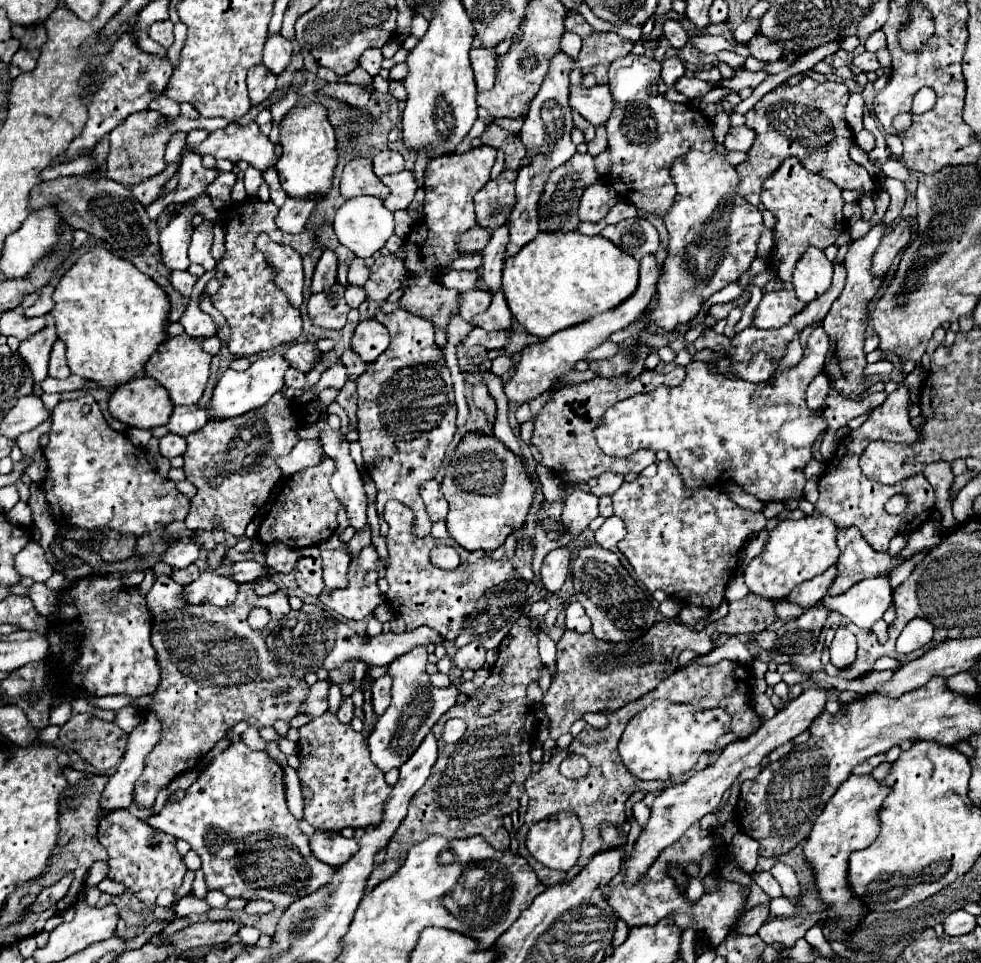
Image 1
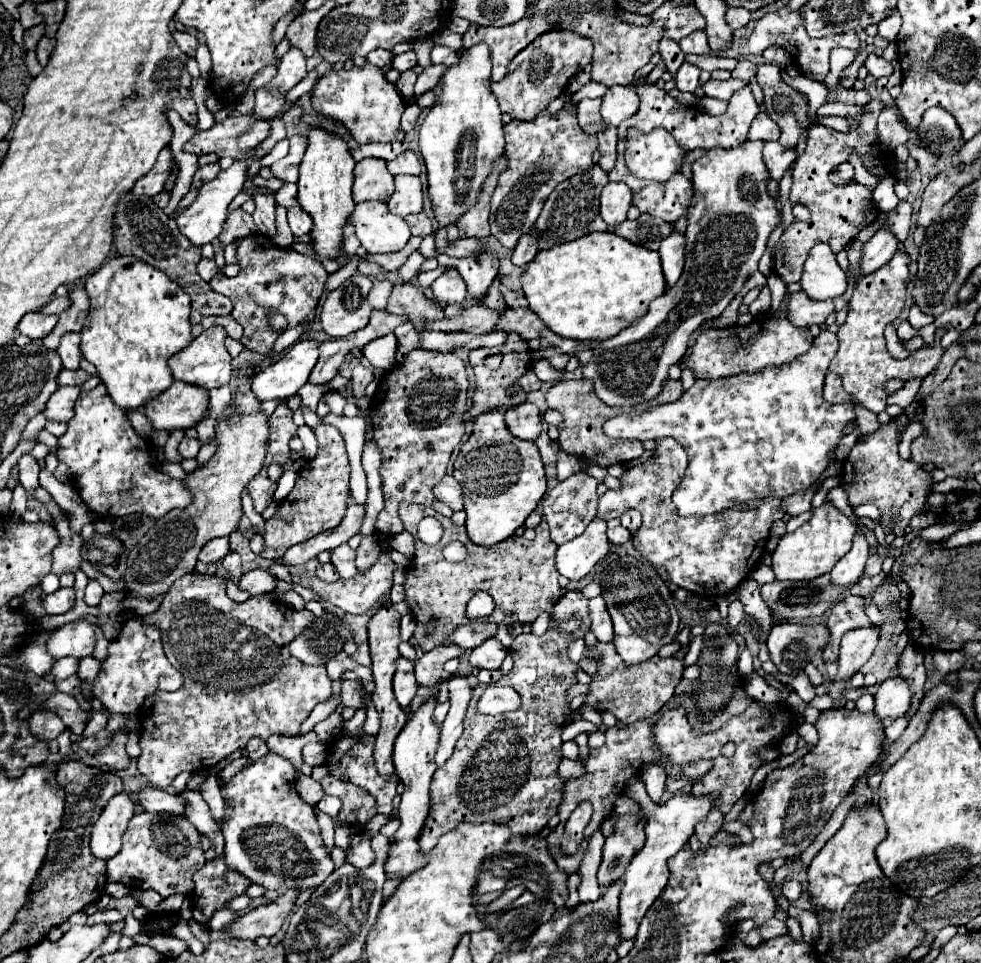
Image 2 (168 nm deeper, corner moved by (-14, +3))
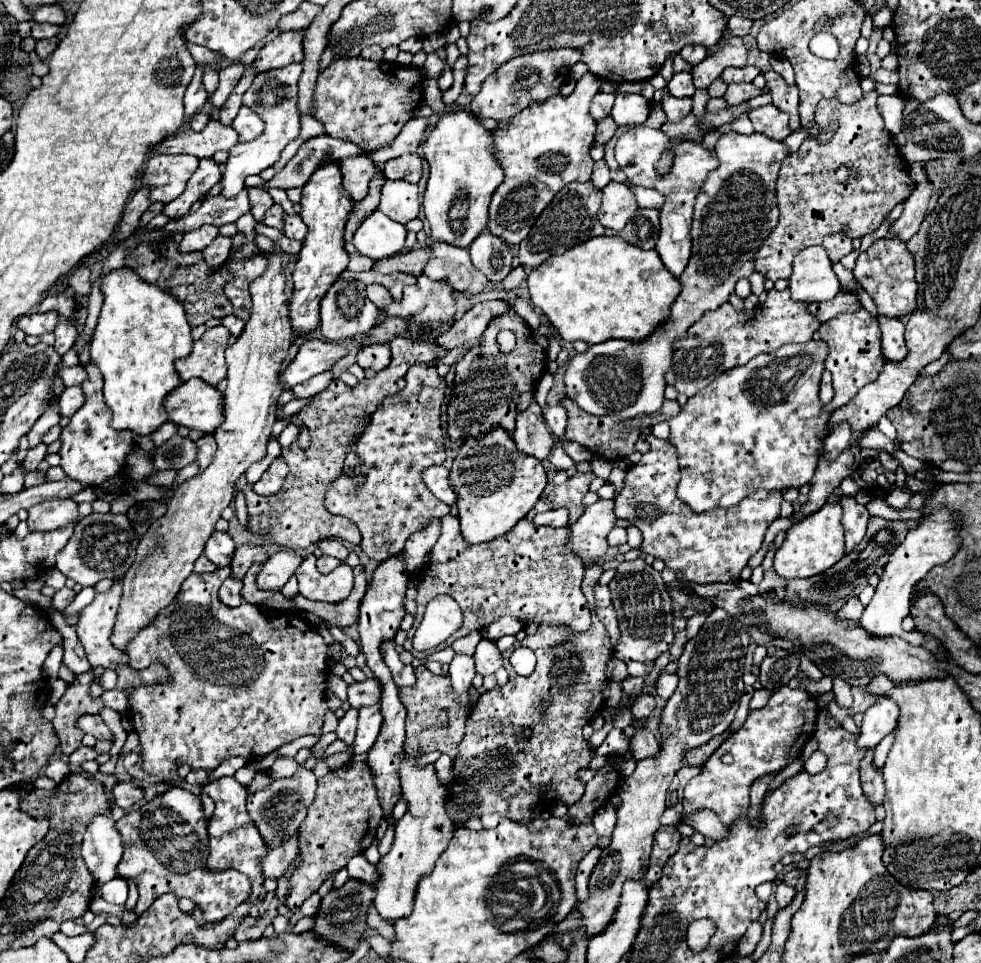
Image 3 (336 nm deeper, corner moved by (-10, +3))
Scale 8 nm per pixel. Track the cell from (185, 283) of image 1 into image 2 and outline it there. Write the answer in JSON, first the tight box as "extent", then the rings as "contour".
{"extent":[198,259,218,281],"contour":[[[200,259],[198,261],[198,275],[204,279],[204,281],[210,281],[216,273],[218,273],[218,267],[214,261],[206,261],[206,259]]]}

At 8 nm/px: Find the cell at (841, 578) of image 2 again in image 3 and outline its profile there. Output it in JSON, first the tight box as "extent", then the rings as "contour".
{"extent":[840,497,868,553],"contour":[[[842,497],[840,499],[842,505],[842,527],[846,533],[846,553],[850,549],[854,549],[854,545],[858,545],[858,541],[862,541],[864,533],[866,533],[866,523],[868,523],[868,509],[864,505],[860,505],[854,497]]]}

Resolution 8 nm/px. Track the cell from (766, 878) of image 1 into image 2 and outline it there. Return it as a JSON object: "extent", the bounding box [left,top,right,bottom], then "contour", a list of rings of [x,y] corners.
{"extent":[782,881,802,901],"contour":[[[784,881],[784,885],[782,885],[782,895],[784,895],[788,901],[798,899],[800,893],[802,893],[802,887],[800,887],[798,881]]]}

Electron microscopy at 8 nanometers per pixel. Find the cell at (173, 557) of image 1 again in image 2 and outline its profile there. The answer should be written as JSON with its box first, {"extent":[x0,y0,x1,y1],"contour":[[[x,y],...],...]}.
{"extent":[198,537,228,563],"contour":[[[216,537],[216,539],[208,541],[208,543],[202,547],[202,551],[200,551],[200,555],[198,555],[198,561],[202,561],[202,563],[216,563],[216,561],[220,561],[226,553],[228,553],[228,537]]]}

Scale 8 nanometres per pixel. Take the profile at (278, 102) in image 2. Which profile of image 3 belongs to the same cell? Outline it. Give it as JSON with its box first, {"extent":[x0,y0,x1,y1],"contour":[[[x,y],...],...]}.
{"extent":[232,107,262,141],"contour":[[[240,107],[232,127],[238,131],[240,141],[252,141],[262,133],[262,119],[248,107]]]}

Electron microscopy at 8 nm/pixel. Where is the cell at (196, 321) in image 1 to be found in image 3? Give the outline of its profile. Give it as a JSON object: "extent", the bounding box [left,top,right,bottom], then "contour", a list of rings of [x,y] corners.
{"extent":[222,315,246,337],"contour":[[[228,315],[228,317],[224,317],[224,319],[222,319],[222,325],[224,325],[224,327],[228,327],[228,329],[230,329],[230,333],[232,333],[234,337],[238,337],[238,335],[242,333],[242,329],[244,329],[244,325],[246,325],[246,323],[244,323],[242,319],[238,319],[236,315]]]}

